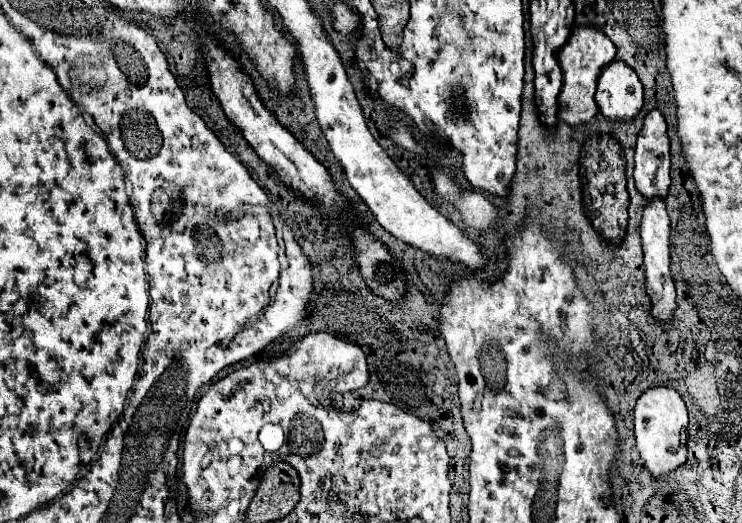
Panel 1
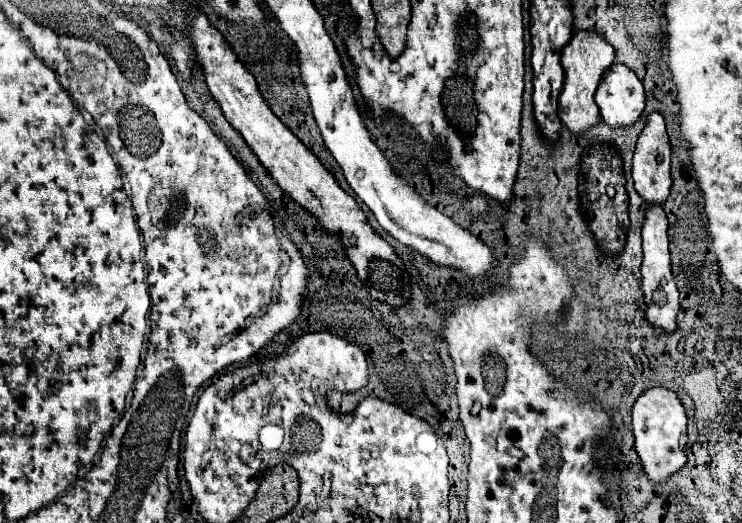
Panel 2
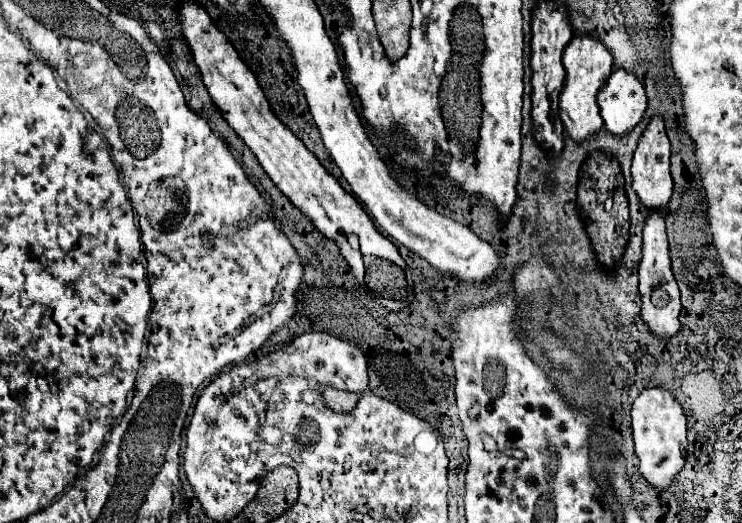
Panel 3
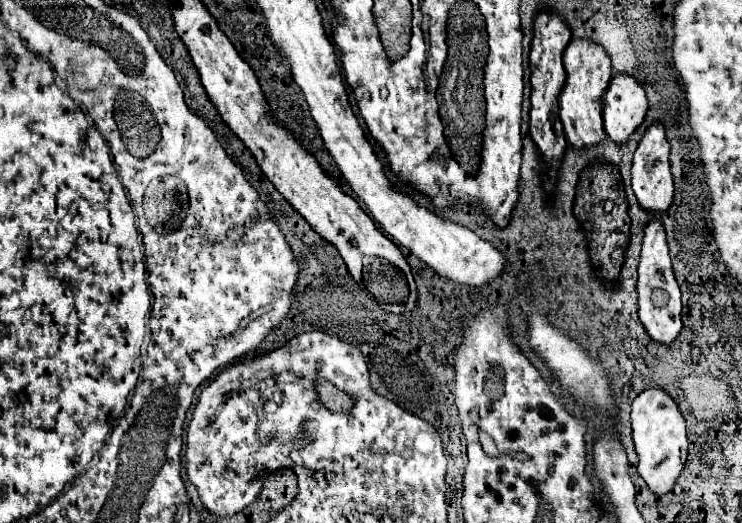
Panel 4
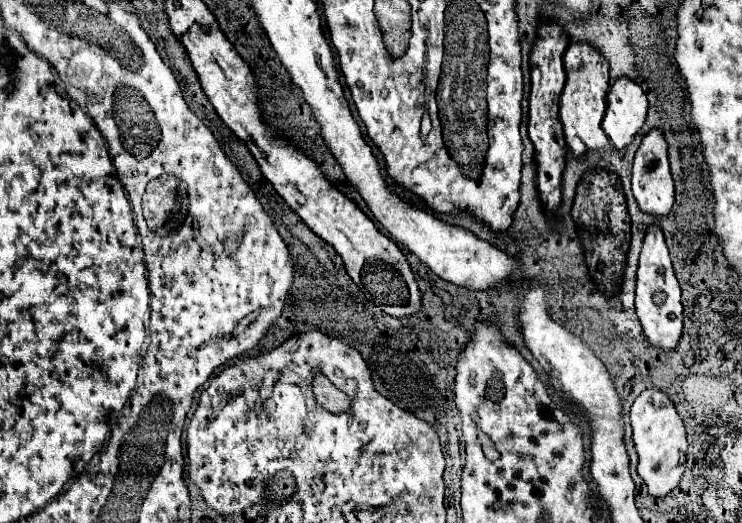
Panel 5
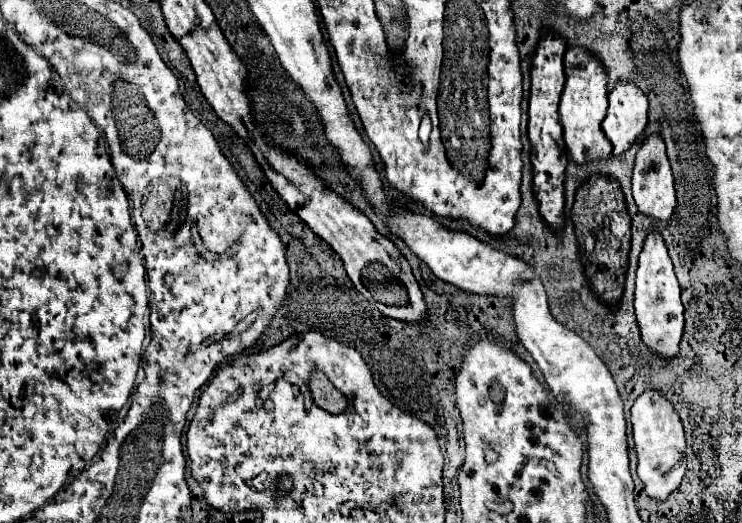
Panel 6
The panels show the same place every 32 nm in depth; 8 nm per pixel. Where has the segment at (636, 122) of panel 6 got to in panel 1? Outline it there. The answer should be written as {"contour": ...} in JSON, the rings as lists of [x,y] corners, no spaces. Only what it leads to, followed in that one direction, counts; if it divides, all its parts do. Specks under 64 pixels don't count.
{"contour":[[[612,60],[598,76],[596,104],[612,120],[634,118],[644,104],[644,88],[638,74],[622,60]]]}

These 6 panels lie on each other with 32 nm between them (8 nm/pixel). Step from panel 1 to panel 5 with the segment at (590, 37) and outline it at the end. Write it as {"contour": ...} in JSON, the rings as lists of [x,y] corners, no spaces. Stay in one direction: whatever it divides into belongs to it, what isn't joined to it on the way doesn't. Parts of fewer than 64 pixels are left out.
{"contour":[[[574,42],[564,52],[564,68],[566,68],[566,84],[560,96],[560,120],[564,126],[566,144],[576,156],[586,154],[594,148],[608,148],[610,140],[602,130],[604,116],[604,96],[610,86],[610,68],[608,60],[602,52],[586,42]]]}

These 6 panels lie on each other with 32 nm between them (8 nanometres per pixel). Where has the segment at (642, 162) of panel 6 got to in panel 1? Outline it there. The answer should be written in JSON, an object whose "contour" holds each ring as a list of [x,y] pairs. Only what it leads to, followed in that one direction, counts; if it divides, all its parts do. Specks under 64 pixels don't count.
{"contour":[[[652,110],[646,114],[644,118],[644,126],[638,134],[638,142],[636,142],[636,168],[634,168],[634,180],[636,180],[636,188],[642,196],[656,198],[656,196],[666,196],[668,194],[668,186],[670,186],[670,138],[666,134],[666,120],[660,114],[660,110]]]}

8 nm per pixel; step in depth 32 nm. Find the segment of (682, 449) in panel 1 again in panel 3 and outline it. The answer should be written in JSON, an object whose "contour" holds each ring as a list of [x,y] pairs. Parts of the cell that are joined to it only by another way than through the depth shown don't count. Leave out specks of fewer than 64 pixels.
{"contour":[[[664,388],[644,390],[632,406],[632,430],[642,476],[656,488],[664,490],[686,462],[686,416],[674,394]]]}

